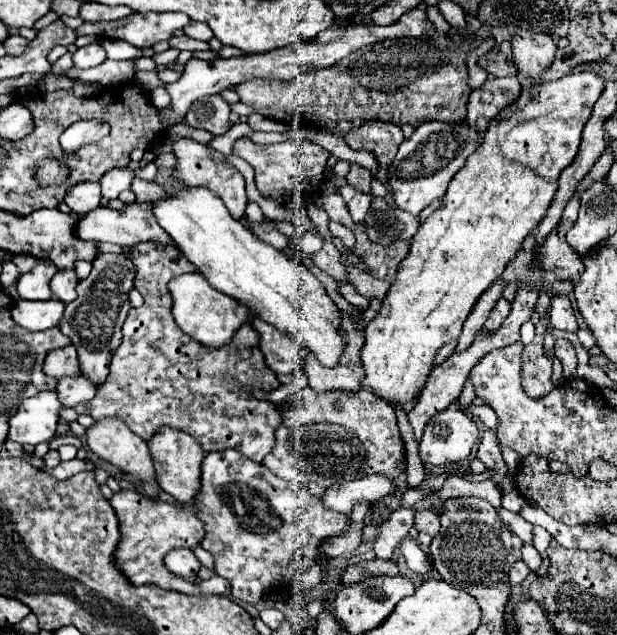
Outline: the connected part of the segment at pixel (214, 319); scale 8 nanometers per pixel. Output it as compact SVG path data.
M199 271L185 273L185 275L171 279L167 289L169 289L171 299L173 299L175 323L183 331L187 331L187 335L191 335L195 341L199 341L207 347L221 347L221 345L229 343L233 333L241 327L241 323L249 321L247 307L241 307L235 299L231 299L225 293L207 285L205 277Z

